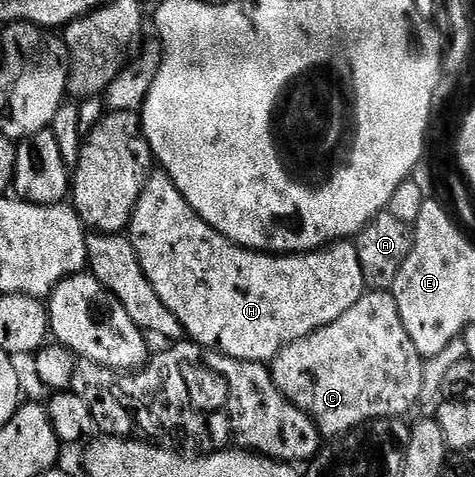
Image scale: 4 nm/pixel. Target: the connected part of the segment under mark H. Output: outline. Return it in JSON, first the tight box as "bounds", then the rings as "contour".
{"bounds":[128,169,368,364],"contour":[[[161,169],[155,170],[146,182],[130,219],[128,234],[148,281],[152,281],[160,301],[171,311],[180,327],[190,334],[187,336],[201,347],[211,347],[245,363],[269,364],[284,345],[308,337],[316,329],[336,321],[336,317],[344,317],[344,313],[348,313],[348,309],[352,309],[368,290],[353,242],[339,241],[319,251],[289,255],[251,251],[249,247],[224,237],[213,223],[205,223],[188,205],[178,184]]]}

